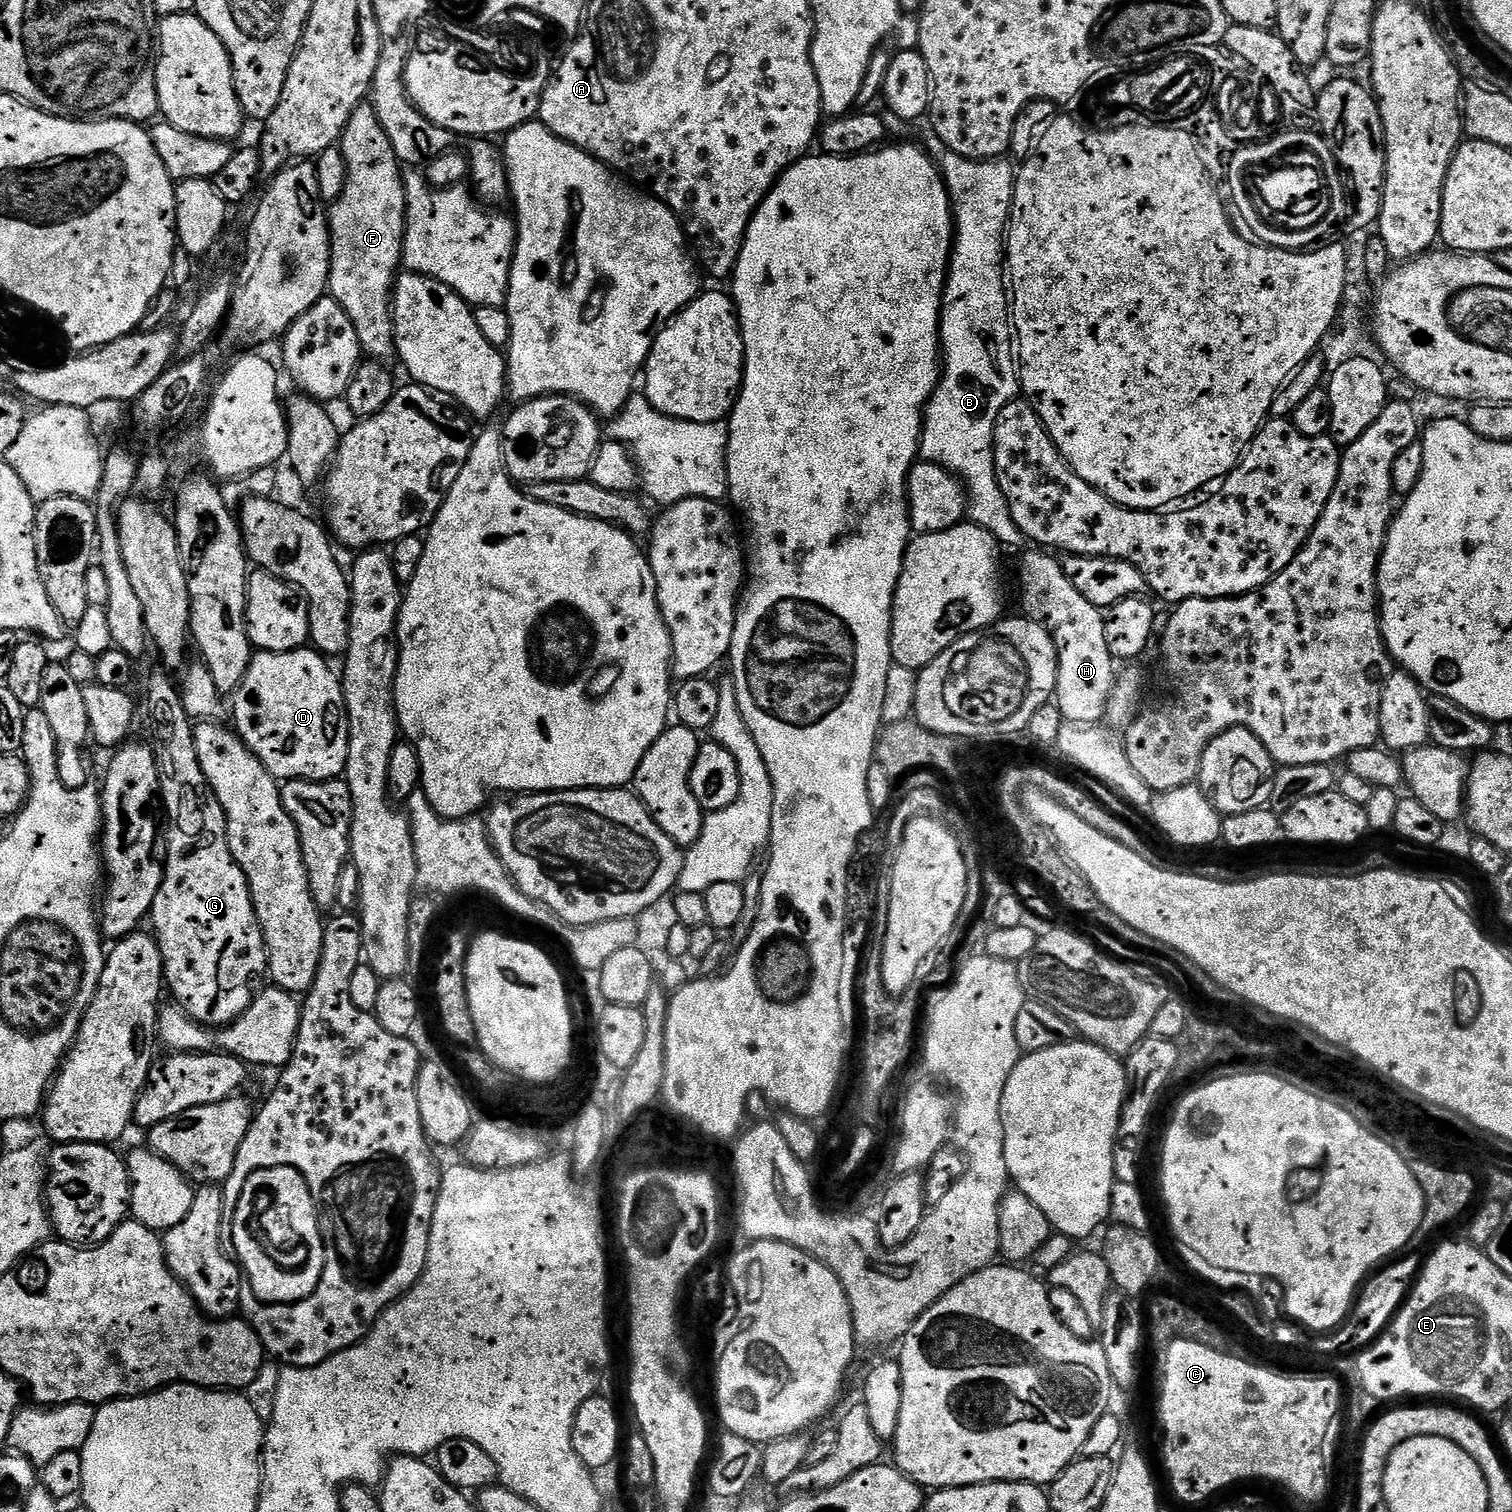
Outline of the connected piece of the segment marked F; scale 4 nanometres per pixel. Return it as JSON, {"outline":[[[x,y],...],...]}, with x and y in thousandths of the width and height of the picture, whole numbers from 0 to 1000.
{"outline":[[[245,70],[235,72],[224,97],[228,103],[229,116],[226,128],[217,140],[220,160],[218,194],[234,213],[240,233],[255,241],[263,236],[259,194],[269,155],[266,111]]]}

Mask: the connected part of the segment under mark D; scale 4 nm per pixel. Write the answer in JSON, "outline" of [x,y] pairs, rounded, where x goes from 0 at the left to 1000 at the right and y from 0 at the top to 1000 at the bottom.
{"outline":[[[206,427],[191,431],[170,431],[153,461],[152,476],[155,483],[183,517],[227,514],[230,501],[230,470],[226,448],[222,447],[216,438]]]}

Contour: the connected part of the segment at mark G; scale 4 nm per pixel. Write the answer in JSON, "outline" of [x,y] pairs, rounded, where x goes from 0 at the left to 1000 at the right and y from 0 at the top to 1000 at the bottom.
{"outline":[[[105,440],[101,444],[101,448],[98,450],[98,474],[101,476],[101,479],[103,481],[103,490],[100,490],[99,494],[103,498],[103,506],[106,513],[106,525],[107,534],[111,536],[111,566],[108,569],[108,583],[104,589],[104,594],[102,594],[102,599],[99,604],[99,611],[101,608],[100,616],[103,620],[107,636],[108,637],[108,647],[110,655],[114,655],[113,661],[121,667],[122,670],[127,675],[130,675],[141,681],[148,679],[149,677],[154,677],[155,675],[165,665],[168,658],[167,653],[167,647],[173,642],[173,644],[177,640],[177,630],[175,628],[175,616],[172,614],[172,610],[169,606],[169,603],[167,599],[167,590],[164,588],[164,581],[163,578],[157,573],[155,565],[151,559],[151,544],[149,538],[142,525],[142,522],[138,519],[136,512],[134,512],[134,504],[131,504],[131,496],[128,493],[128,485],[130,482],[127,474],[123,472],[123,467],[120,467],[119,461],[119,455],[113,450],[112,442]]]}

